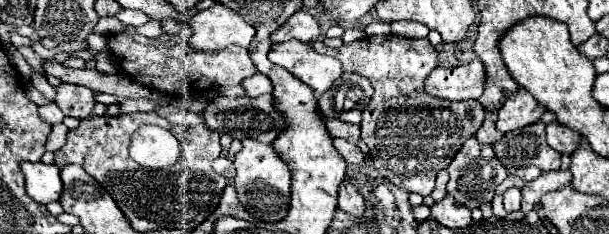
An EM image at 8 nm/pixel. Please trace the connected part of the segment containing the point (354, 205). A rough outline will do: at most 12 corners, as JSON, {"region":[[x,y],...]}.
{"region":[[348,180],[338,190],[338,206],[356,218],[364,212],[364,198]]}

